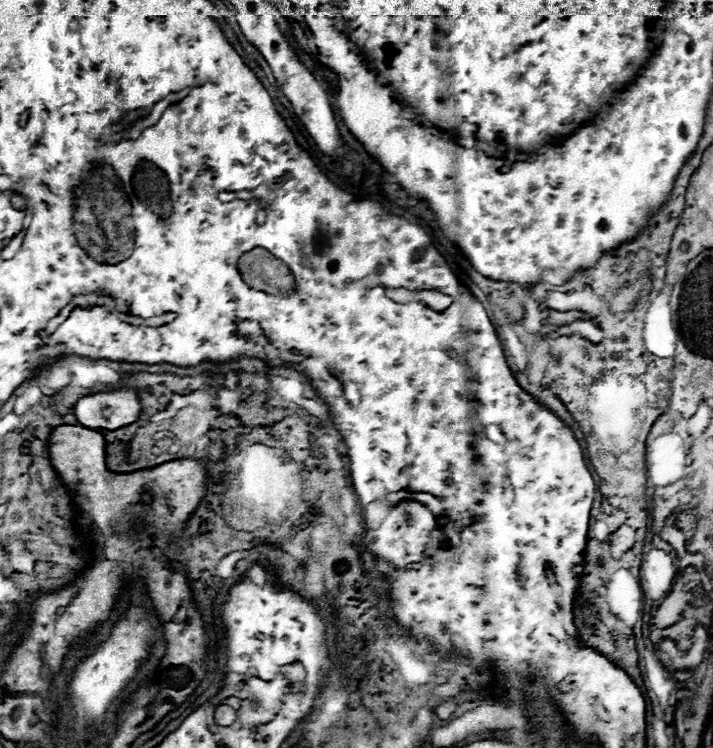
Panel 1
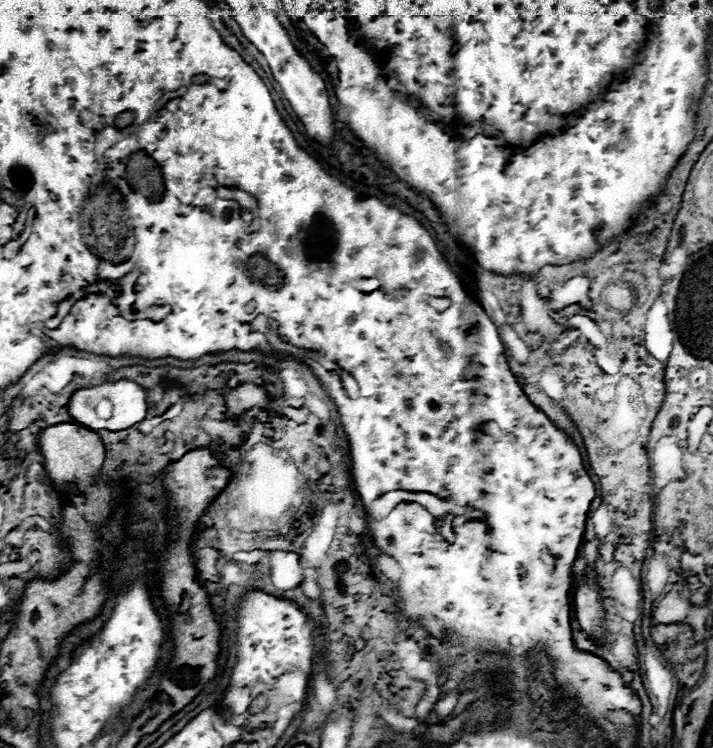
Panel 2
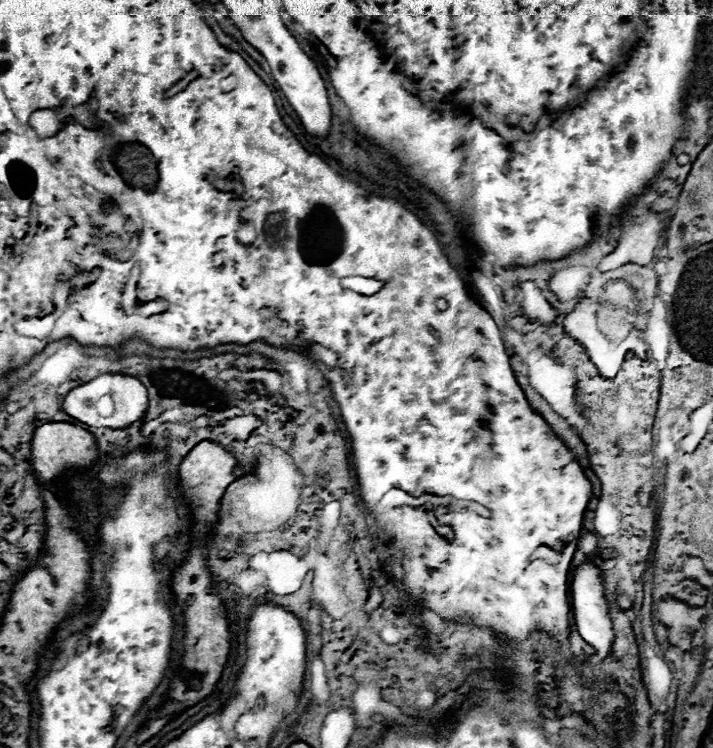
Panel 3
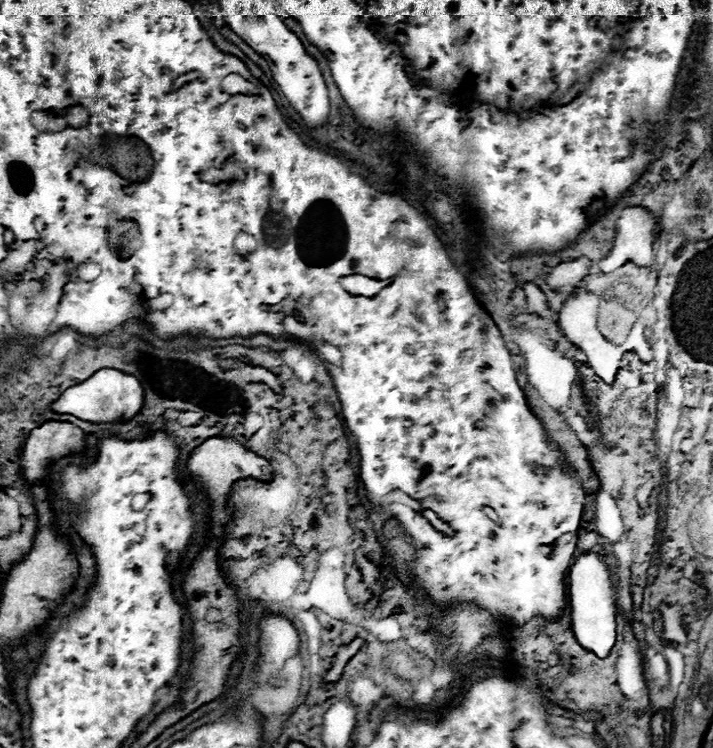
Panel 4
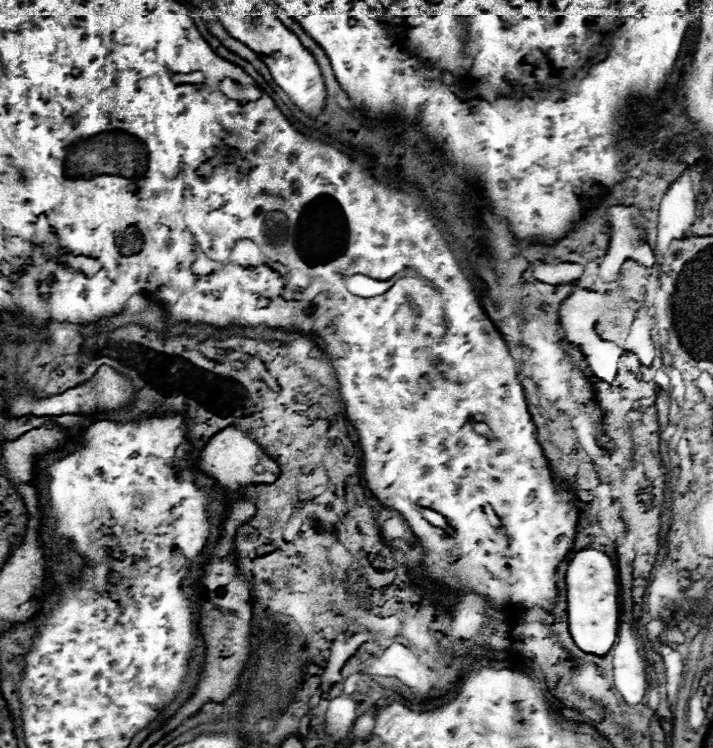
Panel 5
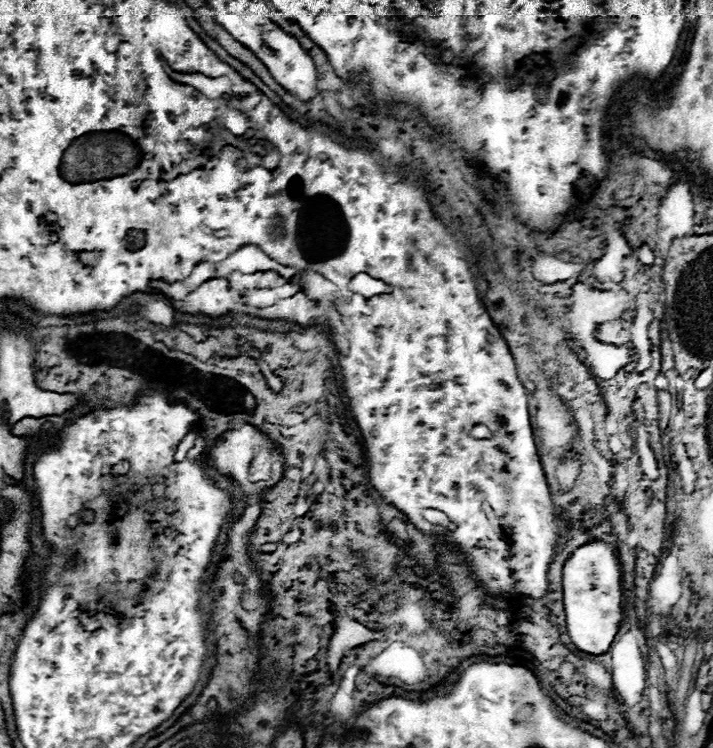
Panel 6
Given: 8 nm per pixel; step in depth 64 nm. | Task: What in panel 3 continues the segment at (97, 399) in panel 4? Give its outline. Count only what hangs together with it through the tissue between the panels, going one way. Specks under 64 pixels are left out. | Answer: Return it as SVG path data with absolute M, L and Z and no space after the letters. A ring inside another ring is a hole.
M124 374L96 376L94 380L72 388L62 402L62 410L68 416L72 416L88 426L96 426L96 428L100 428L100 426L124 428L124 426L140 420L146 414L146 408L148 408L146 388L134 376L124 376Z

